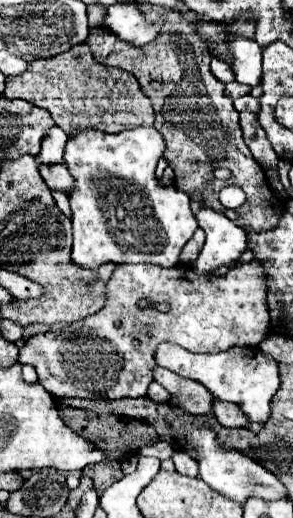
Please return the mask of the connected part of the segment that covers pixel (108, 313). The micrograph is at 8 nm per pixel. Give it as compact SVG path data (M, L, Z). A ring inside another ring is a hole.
M250 260L250 262L244 262L244 264L236 264L234 268L228 270L228 274L224 276L218 276L218 274L206 274L206 276L198 276L194 274L194 270L190 266L184 266L184 264L178 264L178 266L172 266L172 268L162 268L158 264L118 264L116 270L112 272L112 278L110 282L106 284L106 304L100 312L96 312L94 316L88 316L80 322L74 322L70 326L66 326L60 334L56 332L46 332L46 334L38 334L38 336L32 336L30 340L26 340L24 348L20 348L20 356L18 356L18 362L20 364L32 364L38 372L38 382L54 396L54 398L88 398L88 400L118 400L118 398L142 398L146 396L146 390L148 390L148 384L152 382L152 368L156 366L154 364L154 350L158 346L158 342L162 340L172 340L180 346L184 346L186 350L190 352L222 352L222 350L228 350L232 346L258 346L268 334L270 334L270 312L268 312L268 306L266 306L266 292L268 290L268 284L266 284L266 272L264 272L264 262L260 260ZM146 298L150 300L152 304L168 304L168 312L158 312L158 310L142 310L138 306L138 302ZM134 340L139 341L140 346L134 346Z

